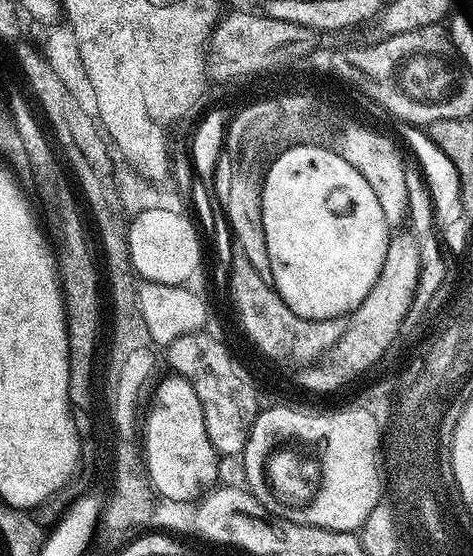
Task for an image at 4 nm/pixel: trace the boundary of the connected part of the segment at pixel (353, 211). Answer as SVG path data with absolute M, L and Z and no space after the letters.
M306 145L283 150L281 154L267 163L260 187L261 231L265 237L266 263L268 263L269 270L267 269L267 272L270 274L270 284L294 315L311 321L336 321L352 313L357 308L360 302L365 299L367 293L371 291L371 288L374 287L377 279L379 279L390 236L390 228L387 222L379 216L372 217L371 211L364 206L364 195L366 197L369 192L367 181L361 177L354 166L350 166L347 161L340 158L336 151L332 149L330 151L329 149L328 147Z

